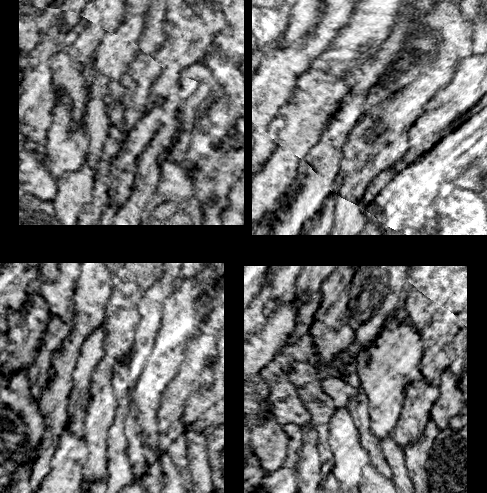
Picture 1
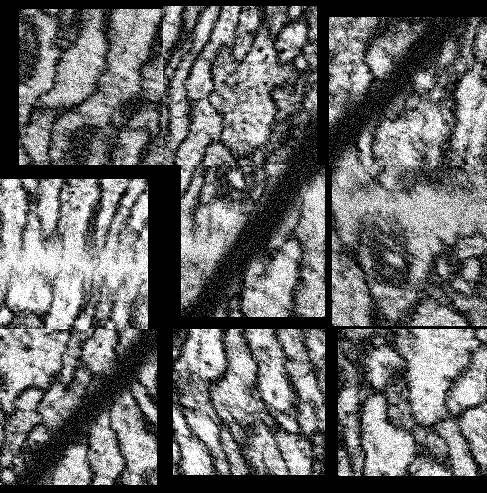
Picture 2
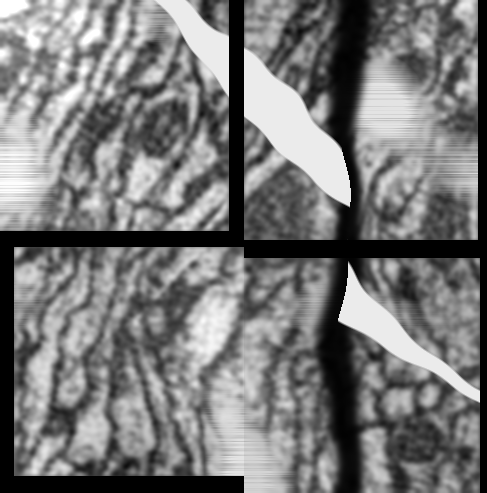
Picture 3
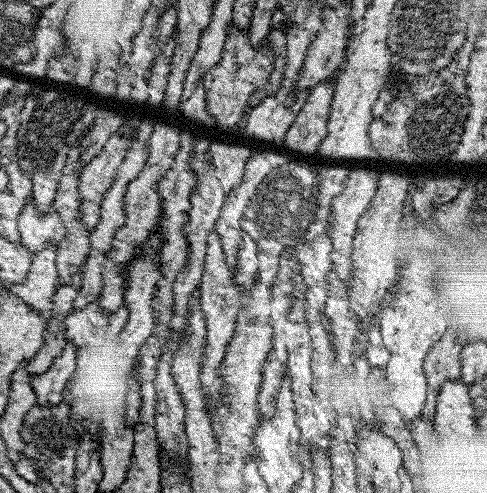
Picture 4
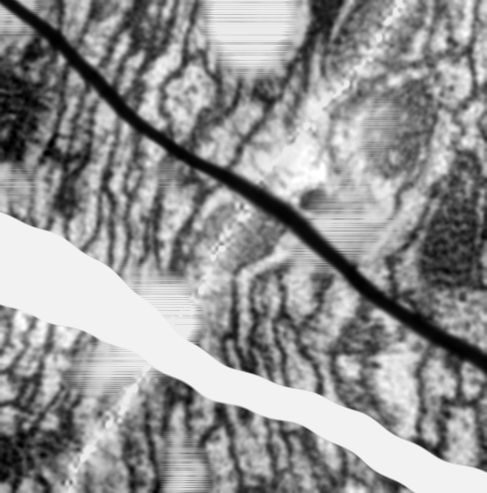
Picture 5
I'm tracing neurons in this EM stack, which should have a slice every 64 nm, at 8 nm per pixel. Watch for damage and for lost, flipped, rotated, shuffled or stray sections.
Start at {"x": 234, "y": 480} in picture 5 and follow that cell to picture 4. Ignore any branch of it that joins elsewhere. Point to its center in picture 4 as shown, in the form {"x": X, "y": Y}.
{"x": 277, "y": 440}

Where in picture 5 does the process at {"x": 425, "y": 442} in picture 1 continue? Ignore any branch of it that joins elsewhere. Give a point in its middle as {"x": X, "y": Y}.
{"x": 464, "y": 456}

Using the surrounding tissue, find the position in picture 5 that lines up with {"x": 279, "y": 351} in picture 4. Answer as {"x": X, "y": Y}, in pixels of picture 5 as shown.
{"x": 212, "y": 334}

